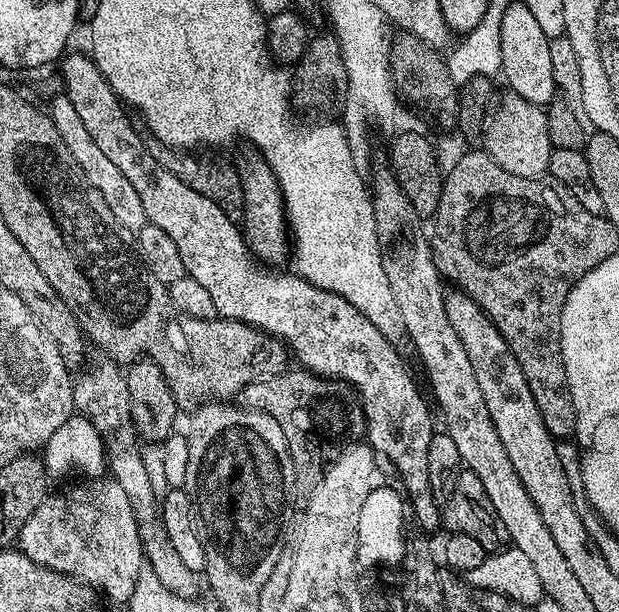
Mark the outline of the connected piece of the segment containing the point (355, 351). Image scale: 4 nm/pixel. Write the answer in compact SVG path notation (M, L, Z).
M67 52L60 61L60 81L64 86L64 96L72 99L84 127L88 127L92 135L92 140L100 146L104 155L108 155L108 159L112 159L112 163L116 163L116 167L120 167L120 172L126 176L128 183L136 187L136 195L140 195L140 203L144 203L147 222L160 227L176 243L180 258L184 261L186 276L196 279L196 283L203 285L208 290L208 295L212 295L212 303L216 303L218 317L251 325L262 333L281 339L292 350L293 356L294 353L298 356L299 366L309 369L312 373L321 373L324 377L345 381L371 410L378 409L378 413L370 411L366 414L365 440L375 454L386 457L394 464L396 477L402 480L401 488L404 490L405 500L412 510L412 517L414 515L418 520L419 527L426 533L432 532L433 529L441 530L442 505L434 500L432 482L428 479L428 443L432 443L436 426L430 418L430 409L426 406L417 383L410 378L410 373L398 354L399 346L389 341L372 323L368 323L368 319L360 315L360 311L356 311L356 307L352 307L348 299L316 288L311 281L305 281L293 271L276 274L274 289L266 289L267 270L250 252L243 230L236 224L235 218L216 207L212 199L204 199L200 191L192 191L188 183L180 183L180 179L176 179L172 171L164 171L164 167L160 167L160 163L152 159L152 155L146 150L143 134L138 134L133 123L126 118L127 110L122 98L110 88L89 52Z

